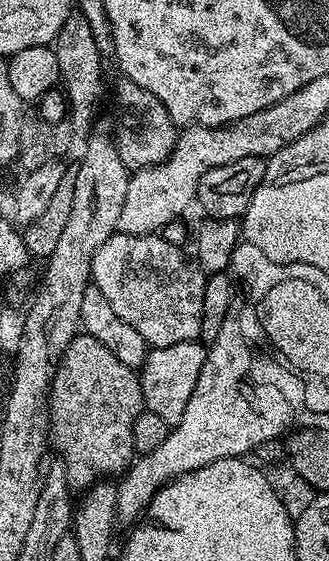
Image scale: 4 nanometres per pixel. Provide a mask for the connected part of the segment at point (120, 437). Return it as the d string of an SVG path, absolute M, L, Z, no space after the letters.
M79 333L69 342L49 387L49 438L52 450L61 454L58 455L59 462L65 467L65 479L70 488L92 487L98 481L120 476L128 468L135 458L131 429L144 406L140 374L123 365L123 361L119 361L103 341L95 341L95 337Z

